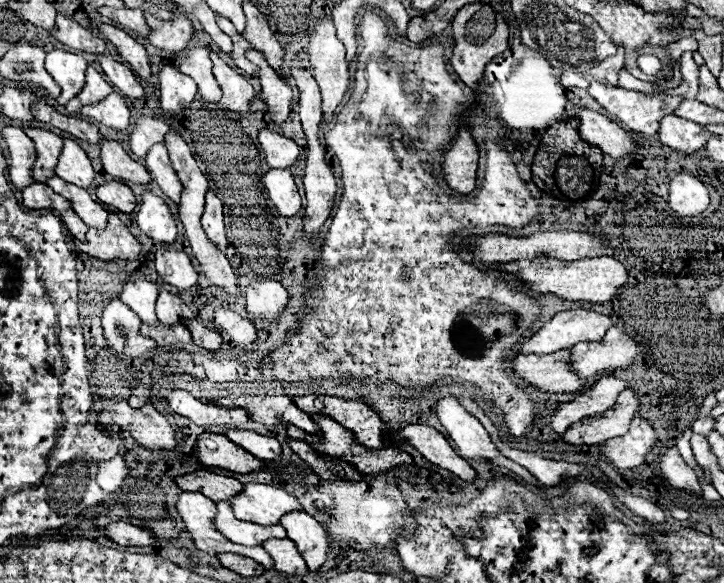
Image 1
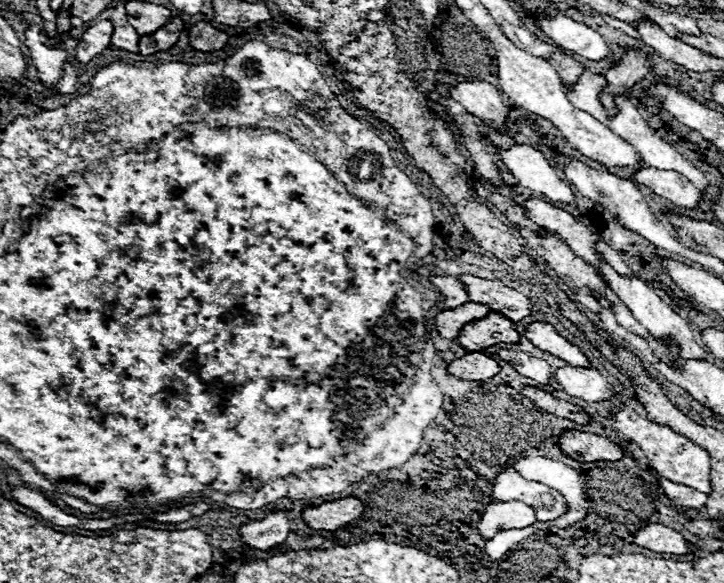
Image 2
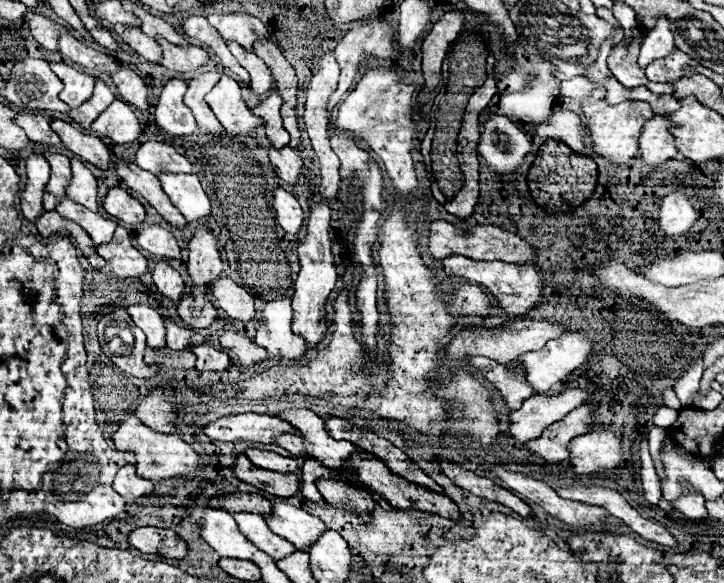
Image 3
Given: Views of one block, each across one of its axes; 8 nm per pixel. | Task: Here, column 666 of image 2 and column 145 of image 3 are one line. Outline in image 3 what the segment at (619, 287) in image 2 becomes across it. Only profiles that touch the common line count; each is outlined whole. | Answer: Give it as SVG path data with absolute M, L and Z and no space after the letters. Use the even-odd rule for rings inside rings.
M134 304L134 306L128 306L128 314L132 316L134 324L144 330L150 348L164 348L166 346L164 318L158 314L156 308L150 308L146 304Z

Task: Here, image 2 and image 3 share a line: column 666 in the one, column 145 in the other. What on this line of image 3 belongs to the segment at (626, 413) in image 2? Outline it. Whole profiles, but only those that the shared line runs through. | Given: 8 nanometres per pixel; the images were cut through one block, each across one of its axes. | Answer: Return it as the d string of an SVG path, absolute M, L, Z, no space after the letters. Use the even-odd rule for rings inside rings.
M128 414L126 420L120 424L120 428L114 434L114 444L120 452L132 452L136 456L136 476L152 482L168 478L186 478L202 464L196 450L190 444L186 444L178 434L154 432L148 426L144 426L134 414Z

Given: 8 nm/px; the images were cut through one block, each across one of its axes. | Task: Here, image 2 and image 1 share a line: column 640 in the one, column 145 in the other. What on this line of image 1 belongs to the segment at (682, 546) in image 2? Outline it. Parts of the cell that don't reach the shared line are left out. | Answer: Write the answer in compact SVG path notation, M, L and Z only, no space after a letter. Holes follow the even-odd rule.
M112 522L106 528L106 536L120 546L154 546L156 536L140 526L132 526L128 522Z

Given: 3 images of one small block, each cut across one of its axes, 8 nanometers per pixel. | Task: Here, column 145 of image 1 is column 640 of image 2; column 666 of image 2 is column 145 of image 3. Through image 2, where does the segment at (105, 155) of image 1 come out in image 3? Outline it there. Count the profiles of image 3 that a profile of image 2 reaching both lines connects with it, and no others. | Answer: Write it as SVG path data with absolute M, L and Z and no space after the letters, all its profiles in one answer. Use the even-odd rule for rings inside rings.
M120 162L116 166L116 172L126 182L128 188L138 192L142 198L146 198L146 202L152 208L156 208L156 212L162 216L164 222L168 222L176 228L186 226L184 216L180 216L180 212L172 206L172 202L160 188L160 180L152 172L146 172L142 168L138 168L136 164L128 164L128 162Z

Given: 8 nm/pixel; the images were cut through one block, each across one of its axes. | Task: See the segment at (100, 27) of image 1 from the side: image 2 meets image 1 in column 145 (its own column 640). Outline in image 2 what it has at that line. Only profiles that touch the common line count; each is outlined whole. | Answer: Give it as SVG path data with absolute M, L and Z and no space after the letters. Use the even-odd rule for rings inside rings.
M636 48L622 50L620 60L604 74L608 80L608 88L604 88L600 92L600 100L610 114L614 114L614 110L616 110L616 106L612 102L612 92L626 94L626 90L630 86L634 86L638 80L642 80L644 74L650 72L650 68L652 68L652 64L646 58L646 52L636 50Z

